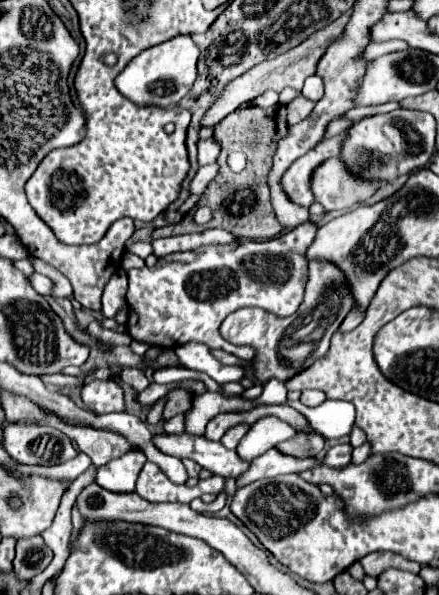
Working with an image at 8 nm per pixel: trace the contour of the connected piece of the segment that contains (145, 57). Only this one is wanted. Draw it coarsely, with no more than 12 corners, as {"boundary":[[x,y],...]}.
{"boundary":[[176,36],[134,56],[116,88],[138,106],[176,106],[198,46]]}

